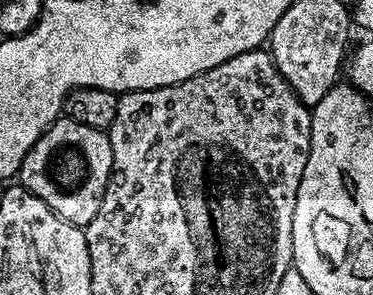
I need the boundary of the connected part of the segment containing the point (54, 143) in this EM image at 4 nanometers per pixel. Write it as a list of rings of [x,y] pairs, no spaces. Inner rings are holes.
[[[59,118],[35,142],[32,150],[28,150],[28,154],[23,156],[20,184],[32,194],[36,194],[36,198],[43,200],[60,218],[70,224],[84,226],[92,222],[92,218],[96,218],[96,210],[100,210],[100,202],[104,202],[111,170],[112,146],[109,135],[103,129],[84,126],[69,118]]]

